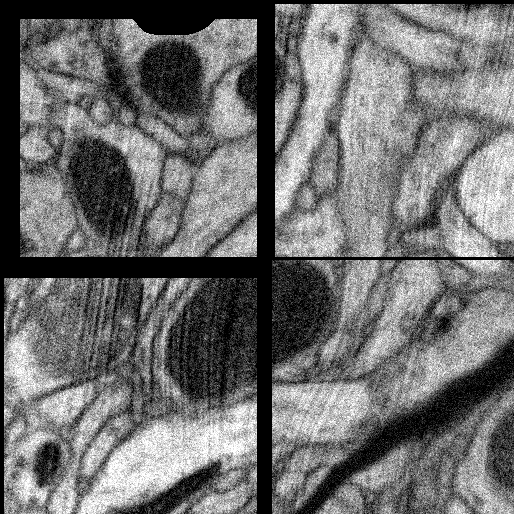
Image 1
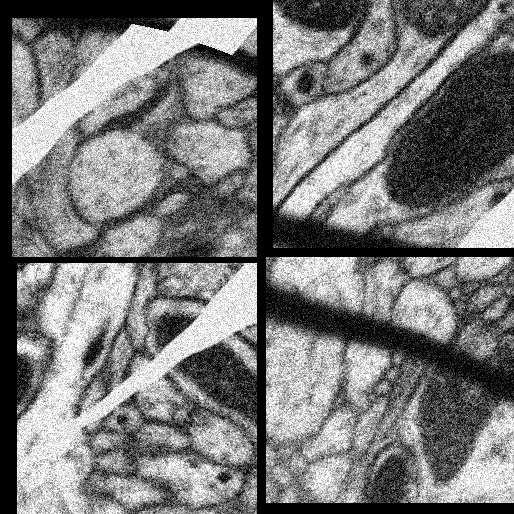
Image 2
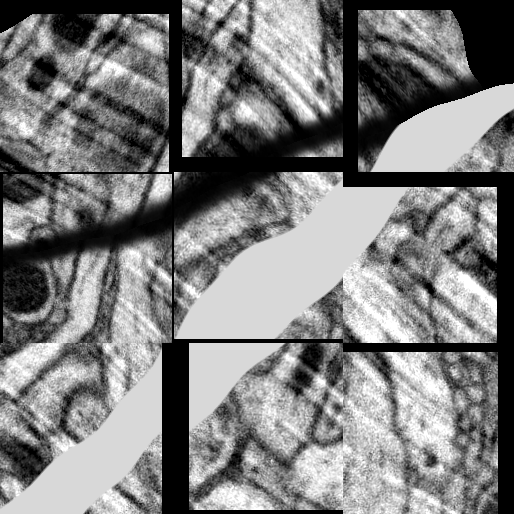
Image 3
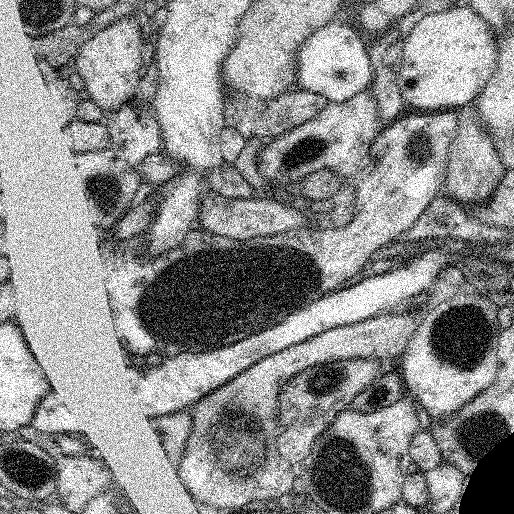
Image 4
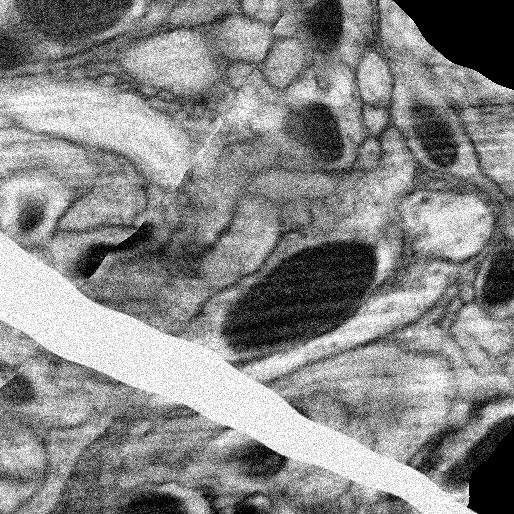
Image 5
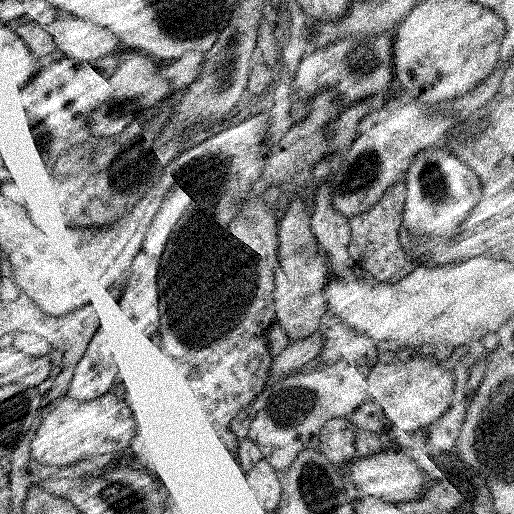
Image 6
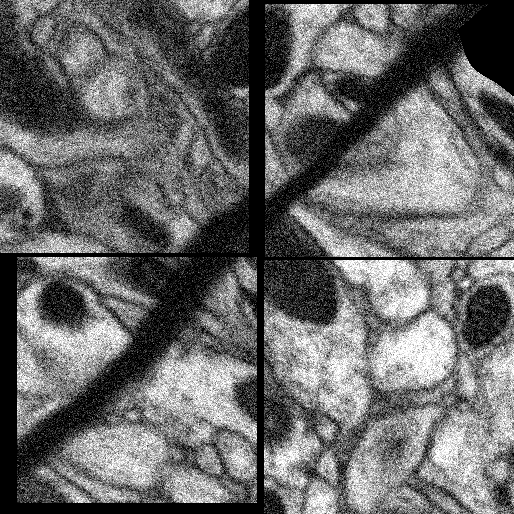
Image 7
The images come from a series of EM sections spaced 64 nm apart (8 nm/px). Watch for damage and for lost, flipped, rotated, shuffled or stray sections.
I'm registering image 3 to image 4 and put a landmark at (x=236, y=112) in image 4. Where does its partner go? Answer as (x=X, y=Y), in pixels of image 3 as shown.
(x=350, y=359)

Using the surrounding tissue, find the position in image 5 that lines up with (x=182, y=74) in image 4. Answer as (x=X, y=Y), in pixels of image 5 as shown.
(x=138, y=126)

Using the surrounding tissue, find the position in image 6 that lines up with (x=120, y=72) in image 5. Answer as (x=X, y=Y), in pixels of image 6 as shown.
(x=437, y=364)

